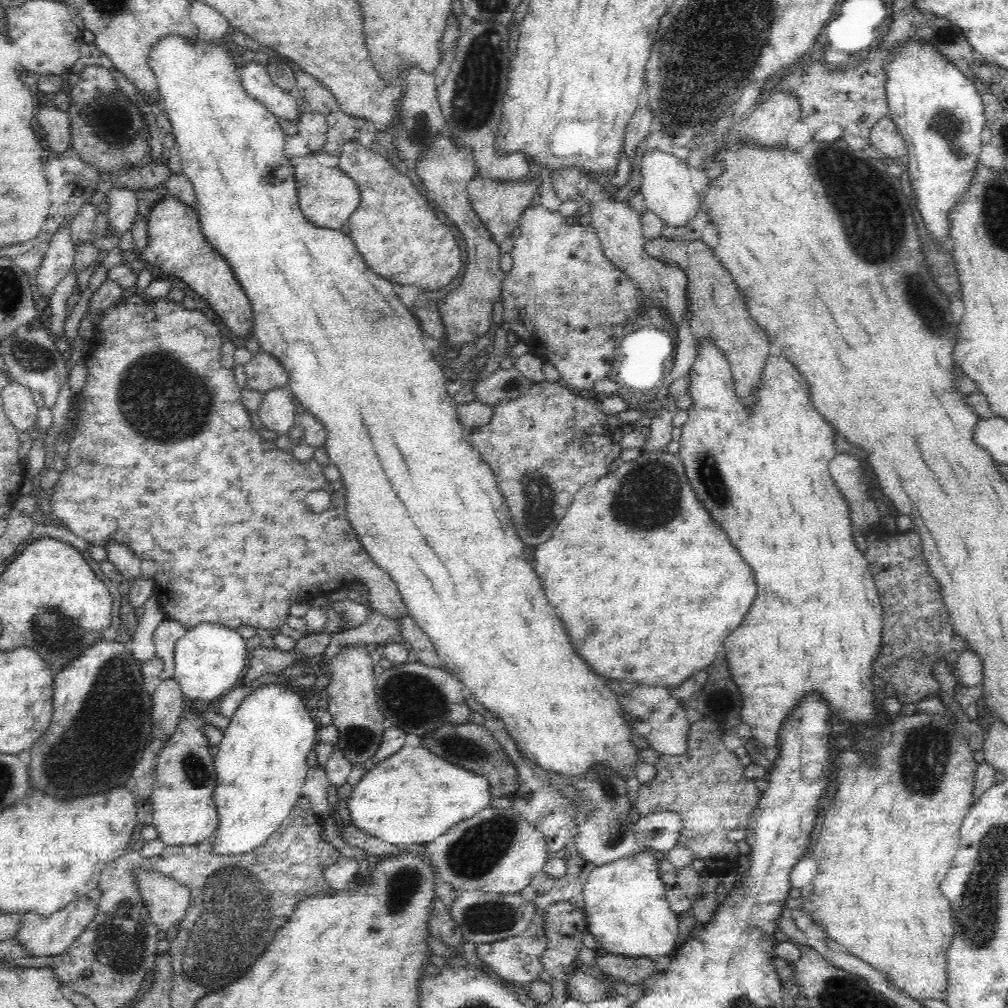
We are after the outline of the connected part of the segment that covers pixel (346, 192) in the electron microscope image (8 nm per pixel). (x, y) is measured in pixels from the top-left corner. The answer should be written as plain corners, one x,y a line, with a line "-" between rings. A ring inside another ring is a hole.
316,156
291,158
294,175
298,181
298,204
312,224
324,229
338,230
346,224
360,204
360,191
352,180
338,167
322,166

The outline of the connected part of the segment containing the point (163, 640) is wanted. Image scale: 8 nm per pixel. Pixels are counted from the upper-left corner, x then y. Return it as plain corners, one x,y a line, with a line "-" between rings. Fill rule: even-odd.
166,618
154,630
152,642
155,644
155,654
162,658
163,662
162,672
157,676
160,682
166,682
166,680
173,678
176,641
182,638
186,631
179,622

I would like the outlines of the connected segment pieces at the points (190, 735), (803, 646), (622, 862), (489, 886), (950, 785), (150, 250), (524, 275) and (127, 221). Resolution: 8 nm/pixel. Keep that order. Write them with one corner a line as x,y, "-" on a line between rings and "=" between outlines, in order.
184,697
183,707
174,735
158,752
156,779
148,799
153,809
153,826
165,845
196,845
212,837
220,826
219,807
213,800
217,773
215,760
210,754
210,744
204,734
208,722
202,718
210,712
208,702
=
702,337
695,341
695,348
694,363
687,373
691,405
687,408
688,418
681,426
678,454
682,457
686,476
696,497
700,498
700,502
704,502
702,505
706,506
708,510
712,510
712,518
716,518
716,522
720,522
720,526
724,526
724,530
728,530
728,538
732,538
732,542
736,542
736,548
740,550
740,554
744,554
744,560
754,568
756,584
758,584
758,596
756,596
752,610
748,612
748,616
740,624
740,628
736,632
732,632
724,642
732,678
738,684
742,698
744,698
744,706
742,706
742,714
740,714
742,722
746,722
752,728
752,734
756,738
760,738
760,742
758,742
760,749
777,748
780,722
784,720
784,714
788,714
788,710
792,710
792,702
796,702
796,698
800,698
800,690
808,690
808,686
820,686
820,690
824,690
824,694
828,694
828,702
832,702
832,710
836,710
836,716
840,720
844,718
842,724
856,724
856,722
860,724
864,720
872,722
872,716
876,716
876,709
872,706
871,664
873,658
880,652
883,621
881,614
883,612
875,580
871,574
870,563
864,557
864,552
860,551
854,543
853,526
846,499
830,476
829,464
837,454
836,445
834,445
836,431
813,405
806,377
800,374
794,363
788,361
788,358
784,358
784,355
776,356
774,354
772,356
770,354
765,358
760,378
757,380
753,403
746,405
740,401
740,397
735,392
735,383
728,359
724,355
724,351
716,345
716,341
712,337
=
642,848
633,855
624,855
612,862
595,866
590,872
582,892
581,909
585,916
586,931
594,936
597,948
630,957
668,956
678,935
678,917
666,898
667,889
660,877
660,860
663,855
650,848
=
491,806
480,810
479,814
457,822
448,829
448,832
431,840
425,845
425,852
442,881
450,884
452,889
499,893
518,893
524,887
528,887
534,876
543,871
549,856
544,833
524,819
524,815
514,807
493,808
=
916,712
912,716
900,716
896,718
894,724
886,726
880,734
878,740
874,738
870,742
870,754
858,752
844,748
840,752
840,764
838,766
838,778
836,784
836,794
832,798
831,804
826,808
826,812
821,817
821,832
817,837
812,857
818,864
817,874
812,885
812,894
808,900
790,900
788,906
800,906
812,918
814,924
817,924
828,938
835,942
841,950
848,949
850,953
868,962
874,968
880,968
884,972
892,974
894,985
906,991
907,996
918,999
936,998
945,1001
947,989
947,952
952,942
954,932
952,932
952,908
950,902
944,898
944,894
938,890
942,878
950,870
952,858
958,852
958,840
960,840
960,826
964,816
972,808
972,788
974,788
974,776
979,764
974,760
974,752
971,750
966,738
960,736
960,728
956,717
946,716
946,714
922,714
=
162,197
149,208
146,222
147,244
141,259
158,269
158,273
181,280
204,298
214,310
216,320
230,329
232,334
244,339
253,336
253,311
249,299
231,264
206,242
197,211
178,197
=
539,205
521,210
519,227
520,237
514,240
510,253
514,264
510,272
506,272
500,296
504,320
530,353
554,365
563,385
593,391
594,384
612,370
612,362
620,354
619,343
638,317
638,288
604,255
591,224
569,225
559,211
550,211
=
114,185
105,193
108,198
108,225
111,226
111,234
122,236
131,229
137,214
137,196
134,189
118,187

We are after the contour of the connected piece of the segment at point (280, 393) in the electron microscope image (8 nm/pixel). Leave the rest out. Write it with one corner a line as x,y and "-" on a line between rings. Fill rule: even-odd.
288,382
280,388
262,393
262,402
257,410
266,434
276,437
286,434
296,416
295,398

